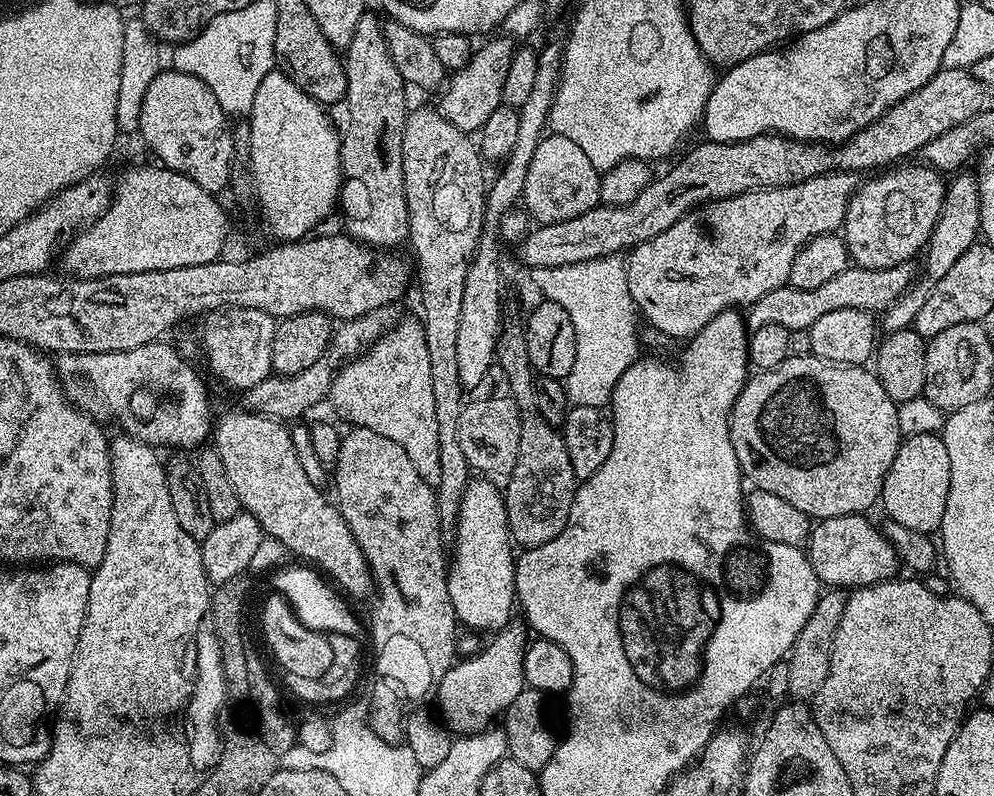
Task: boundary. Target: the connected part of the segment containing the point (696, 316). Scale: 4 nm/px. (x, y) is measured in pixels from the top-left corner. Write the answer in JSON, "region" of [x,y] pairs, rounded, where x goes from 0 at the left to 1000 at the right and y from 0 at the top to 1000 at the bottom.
{"region":[[[838,214],[799,234],[764,236],[761,241],[717,251],[714,256],[696,263],[682,274],[674,289],[666,289],[666,294],[641,307],[631,318],[632,363],[643,396],[647,401],[649,397],[648,402],[653,408],[668,417],[672,425],[695,425],[701,422],[722,394],[743,388],[743,382],[756,384],[767,374],[767,369],[790,361],[801,320],[819,299],[841,291],[848,283],[853,253],[863,240],[861,226],[862,217]]]}

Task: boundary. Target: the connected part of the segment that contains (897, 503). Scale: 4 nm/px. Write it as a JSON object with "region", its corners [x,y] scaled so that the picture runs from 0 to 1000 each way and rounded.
{"region":[[[942,545],[912,549],[906,557],[885,617],[885,628],[890,641],[893,642],[892,652],[906,657],[915,666],[933,671],[941,670],[948,656],[948,646],[952,646],[952,621],[956,621],[956,570],[952,568],[949,552]]]}

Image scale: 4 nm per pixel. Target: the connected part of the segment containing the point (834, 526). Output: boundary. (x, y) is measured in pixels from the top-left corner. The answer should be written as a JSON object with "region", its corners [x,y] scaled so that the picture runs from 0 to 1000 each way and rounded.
{"region":[[[869,646],[831,651],[818,662],[817,671],[813,675],[811,697],[826,735],[832,736],[837,741],[860,741],[869,739],[872,734],[883,734],[886,729],[898,727],[902,722],[903,697],[899,686],[889,673],[888,667],[882,660],[880,663],[872,653],[873,651]]]}

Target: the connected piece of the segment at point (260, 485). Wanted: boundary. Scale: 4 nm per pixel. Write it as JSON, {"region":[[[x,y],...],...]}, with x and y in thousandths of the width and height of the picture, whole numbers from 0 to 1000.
{"region":[[[240,516],[229,518],[222,528],[220,524],[215,538],[215,560],[223,575],[223,585],[227,585],[227,601],[231,601],[235,621],[239,621],[242,639],[252,644],[262,657],[267,675],[282,678],[286,690],[293,697],[295,693],[306,702],[303,705],[313,706],[319,715],[327,714],[352,747],[366,749],[369,744],[371,747],[375,742],[376,730],[374,719],[370,715],[370,702],[364,696],[364,686],[360,686],[354,663],[346,653],[341,637],[333,627],[330,629],[322,619],[325,617],[314,608],[312,601],[308,601],[304,580],[300,580],[291,534],[268,525],[262,518]]]}

